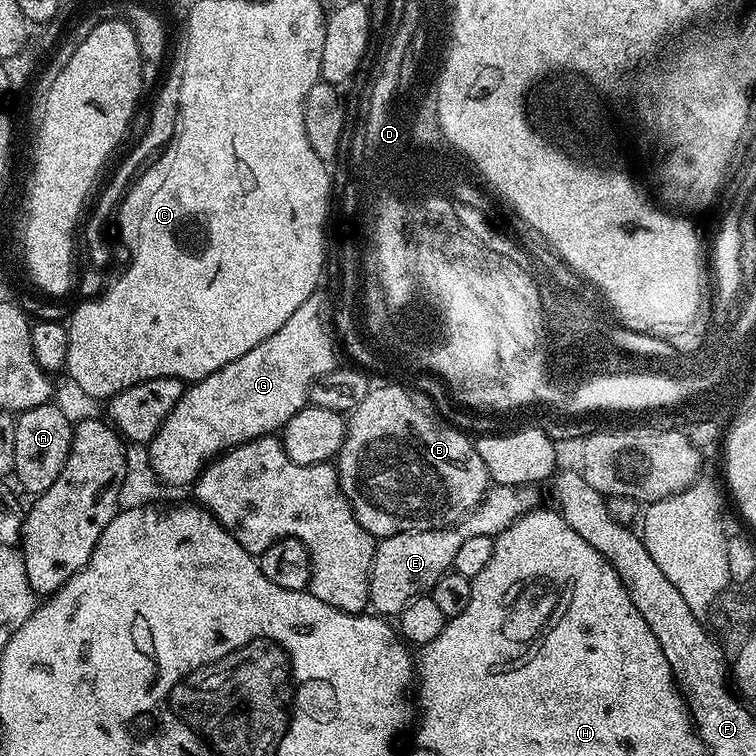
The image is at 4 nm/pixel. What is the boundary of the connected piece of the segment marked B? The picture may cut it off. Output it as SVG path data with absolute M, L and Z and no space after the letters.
M384 384L381 388L372 386L366 398L359 402L358 406L350 412L346 423L348 429L344 435L344 441L339 452L334 457L334 467L336 475L340 478L340 489L348 504L352 507L352 512L358 518L362 530L366 530L373 538L383 538L393 536L399 532L416 532L418 530L430 530L431 528L450 528L460 523L464 517L469 516L480 503L483 502L484 496L488 493L490 481L488 471L482 458L478 454L473 437L467 436L464 432L459 432L452 424L443 424L436 417L436 408L420 392L411 392L408 388L403 388L400 384Z

